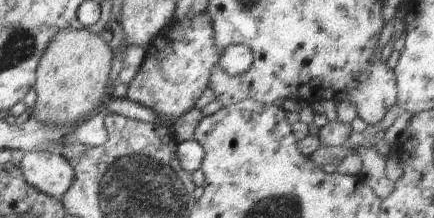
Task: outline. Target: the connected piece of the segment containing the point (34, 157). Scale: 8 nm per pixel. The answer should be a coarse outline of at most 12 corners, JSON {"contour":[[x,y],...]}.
{"contour":[[26,152],[26,183],[58,201],[74,181],[58,152]]}

